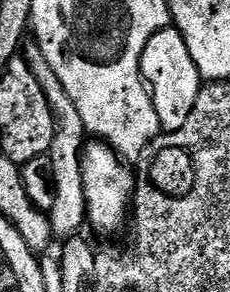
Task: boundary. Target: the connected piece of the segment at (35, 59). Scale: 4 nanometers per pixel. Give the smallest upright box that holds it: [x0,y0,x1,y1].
[21,40,89,240]

